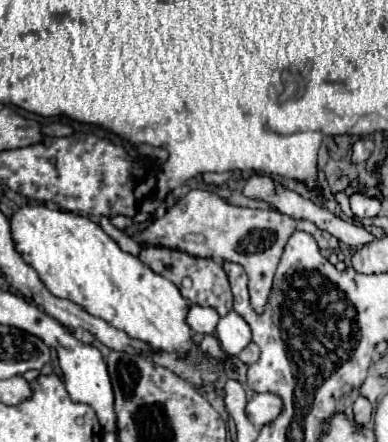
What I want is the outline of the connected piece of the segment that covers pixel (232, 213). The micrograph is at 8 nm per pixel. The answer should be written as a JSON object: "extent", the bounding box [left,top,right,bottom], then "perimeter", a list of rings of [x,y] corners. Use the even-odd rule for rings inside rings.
{"extent":[134,189,340,313],"perimeter":[[[192,189],[184,199],[180,199],[162,219],[156,219],[148,229],[138,233],[134,239],[140,245],[162,245],[180,249],[194,257],[212,257],[212,259],[224,259],[240,263],[250,279],[250,291],[254,293],[252,307],[262,313],[270,289],[272,279],[278,267],[278,261],[282,257],[282,251],[296,231],[310,233],[320,249],[338,249],[340,241],[318,229],[308,219],[292,219],[290,215],[284,215],[276,209],[250,209],[250,207],[238,207],[230,205],[222,197],[218,197],[214,191],[202,191]]]}

